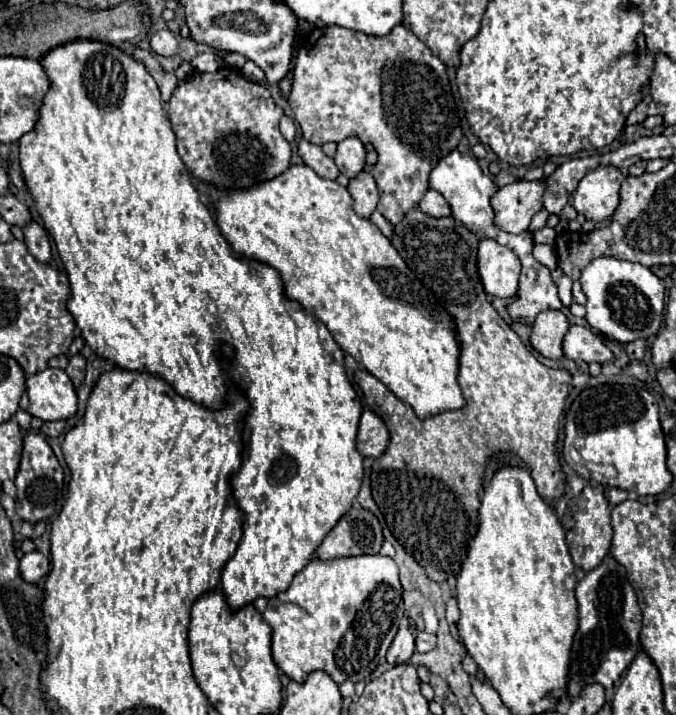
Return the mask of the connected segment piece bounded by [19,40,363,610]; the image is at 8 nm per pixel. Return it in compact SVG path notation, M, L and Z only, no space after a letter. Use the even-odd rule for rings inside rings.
M75 40L61 48L55 48L49 52L49 56L41 58L43 68L47 70L47 76L51 78L51 90L47 92L41 108L41 120L37 122L37 128L33 132L27 132L19 140L19 160L25 184L37 202L37 210L43 218L43 224L47 232L51 234L53 242L57 244L59 258L67 270L69 276L69 288L71 298L67 300L67 310L77 322L77 326L83 332L85 342L89 348L105 358L111 360L121 370L137 370L137 372L149 372L153 376L159 376L167 384L173 386L173 390L179 396L185 396L193 402L197 402L203 408L209 410L221 410L227 404L227 396L231 388L237 388L245 400L249 402L249 410L243 418L243 428L251 430L247 452L243 458L243 464L239 472L231 480L233 496L237 500L239 510L243 512L243 536L239 540L237 552L223 568L221 574L221 590L231 610L239 610L257 598L273 598L285 588L289 588L293 576L309 564L311 556L315 554L317 546L323 542L325 534L337 524L337 520L351 508L353 498L357 496L363 480L363 456L355 448L355 436L357 436L357 424L361 418L361 404L353 390L353 386L347 380L345 364L343 364L343 352L337 346L337 342L331 338L329 330L323 322L315 320L299 302L287 298L283 290L281 274L257 260L251 260L243 254L237 254L229 242L221 236L215 220L209 214L209 208L201 202L199 192L191 184L191 176L177 154L175 148L175 134L171 130L167 110L161 102L159 88L155 80L149 76L143 64L137 60L125 56L121 50L93 42L93 40ZM221 346L231 346L233 356L223 356Z

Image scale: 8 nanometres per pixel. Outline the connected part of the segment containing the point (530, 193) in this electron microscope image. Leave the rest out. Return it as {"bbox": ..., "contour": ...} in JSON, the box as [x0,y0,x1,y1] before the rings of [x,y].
{"bbox":[491,180,545,234],"contour":[[[519,180],[499,188],[491,198],[495,226],[511,234],[525,232],[531,224],[533,214],[543,208],[543,188],[545,180],[539,182]]]}

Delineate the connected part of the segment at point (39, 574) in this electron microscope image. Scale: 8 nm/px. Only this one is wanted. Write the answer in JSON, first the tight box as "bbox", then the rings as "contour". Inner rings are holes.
{"bbox":[19,552,49,584],"contour":[[[31,552],[31,554],[25,554],[21,558],[21,564],[19,564],[19,570],[21,570],[21,576],[25,582],[29,584],[37,584],[49,570],[49,560],[39,552]]]}

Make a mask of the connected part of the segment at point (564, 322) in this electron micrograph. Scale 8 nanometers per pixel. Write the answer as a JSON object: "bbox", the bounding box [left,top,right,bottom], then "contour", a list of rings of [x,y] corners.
{"bbox":[529,310,569,360],"contour":[[[545,310],[535,318],[535,322],[531,326],[529,342],[541,356],[557,360],[563,356],[561,340],[567,330],[569,330],[569,320],[567,320],[565,312]]]}

